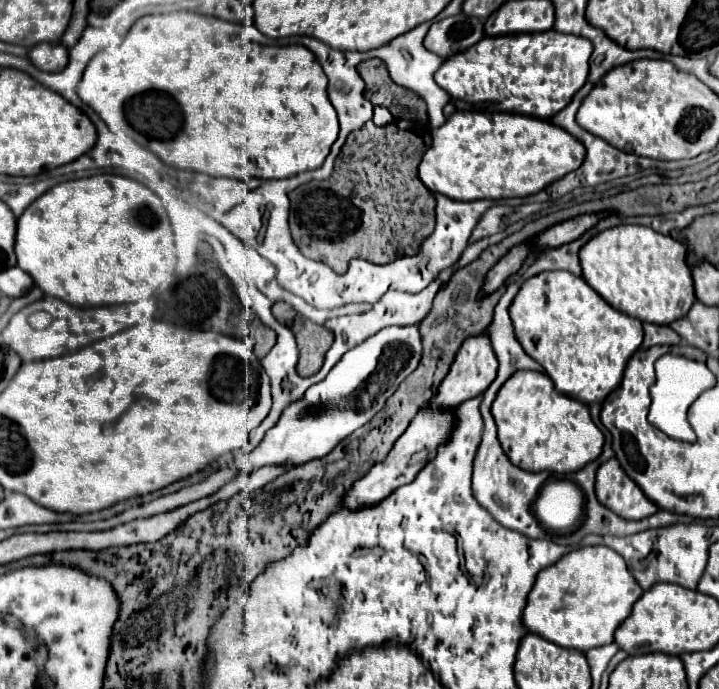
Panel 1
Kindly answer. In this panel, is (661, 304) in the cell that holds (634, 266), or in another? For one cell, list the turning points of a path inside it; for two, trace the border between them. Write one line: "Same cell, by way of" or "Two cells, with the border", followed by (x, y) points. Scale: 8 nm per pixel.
Same cell, by way of (635, 276), (651, 291)

